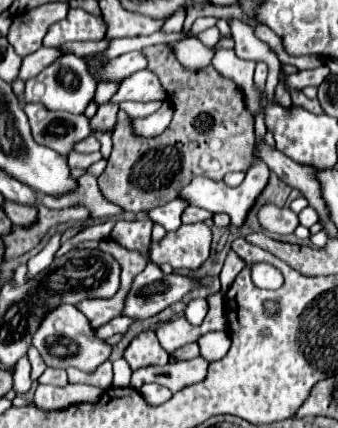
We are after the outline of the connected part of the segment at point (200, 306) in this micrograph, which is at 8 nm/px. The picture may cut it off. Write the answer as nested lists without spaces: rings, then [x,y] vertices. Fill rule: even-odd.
[[[196,298],[188,304],[188,308],[184,310],[186,314],[186,320],[190,324],[202,324],[204,320],[204,314],[206,314],[206,306],[204,306],[204,298]]]

